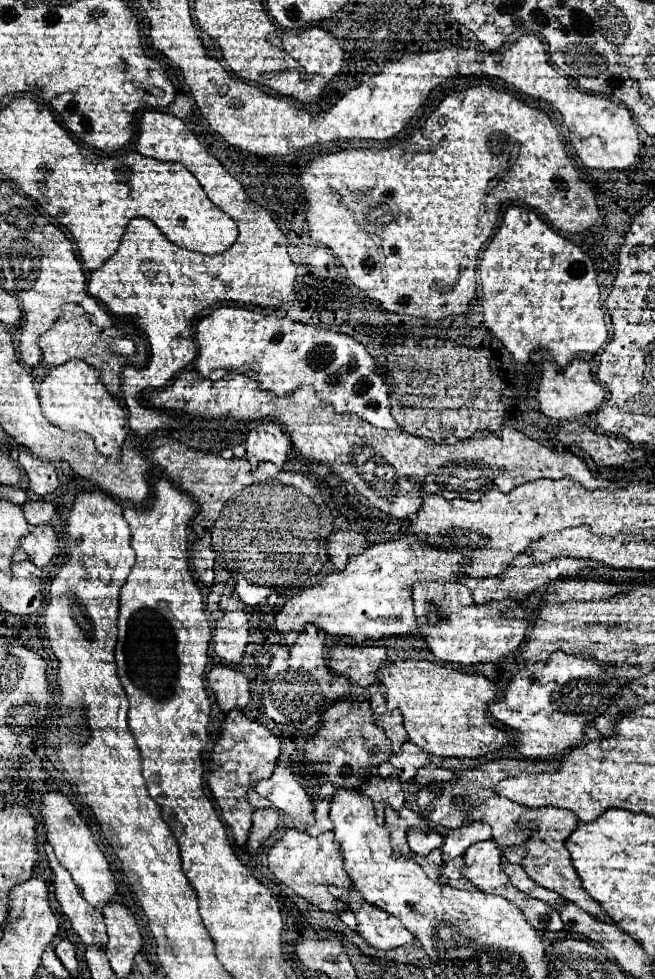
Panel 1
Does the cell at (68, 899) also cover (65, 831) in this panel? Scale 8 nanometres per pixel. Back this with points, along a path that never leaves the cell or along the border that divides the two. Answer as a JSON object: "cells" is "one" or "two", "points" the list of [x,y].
{"cells":"two","points":[[47,842],[49,842],[53,846],[55,857],[59,860],[59,863],[63,867],[65,867],[65,869],[67,869],[67,871]]}

